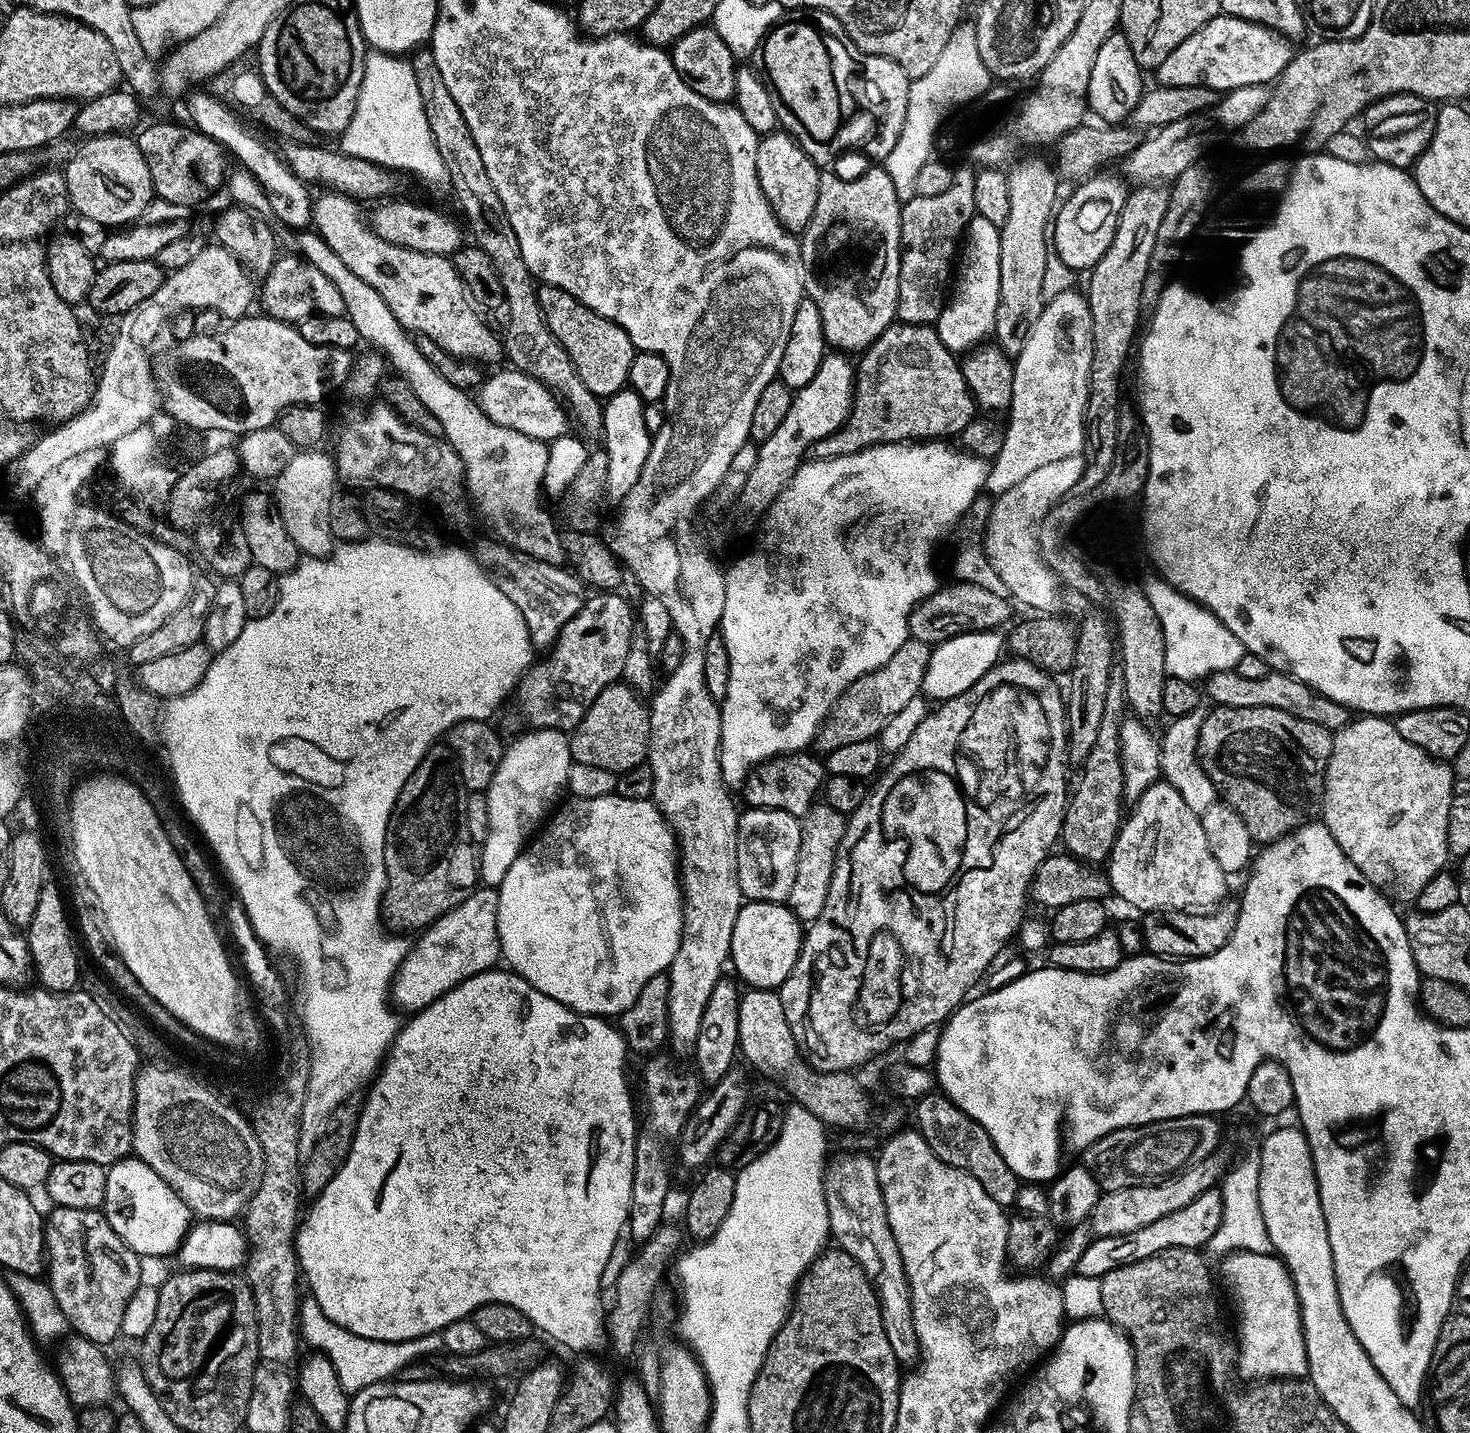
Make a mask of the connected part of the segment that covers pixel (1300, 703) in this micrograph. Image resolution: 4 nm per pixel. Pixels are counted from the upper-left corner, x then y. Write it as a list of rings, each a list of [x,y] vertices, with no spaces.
[[[1234,670],[1231,672],[1215,672],[1207,677],[1206,696],[1216,706],[1266,706],[1274,710],[1282,710],[1286,714],[1294,714],[1294,718],[1302,718],[1306,722],[1314,722],[1329,730],[1344,728],[1350,723],[1349,709],[1343,704],[1336,704],[1328,696],[1316,689],[1306,686],[1297,676],[1289,676],[1287,672],[1270,670],[1266,678],[1242,678]]]

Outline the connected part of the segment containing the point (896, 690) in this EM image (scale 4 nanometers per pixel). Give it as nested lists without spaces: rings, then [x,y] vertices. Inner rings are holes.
[[[909,639],[878,670],[867,672],[858,678],[836,700],[836,704],[828,713],[827,720],[820,726],[814,741],[815,747],[820,747],[824,754],[838,750],[840,746],[850,746],[850,742],[877,739],[880,731],[899,714],[903,708],[912,704],[912,699],[921,695],[924,687],[926,666],[930,662],[932,648],[929,645]]]

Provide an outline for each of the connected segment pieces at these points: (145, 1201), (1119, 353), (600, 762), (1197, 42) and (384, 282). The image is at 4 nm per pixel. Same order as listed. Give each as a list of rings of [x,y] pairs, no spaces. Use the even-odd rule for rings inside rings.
[[[125,1158],[108,1168],[102,1211],[117,1230],[140,1228],[140,1236],[148,1240],[148,1252],[152,1256],[176,1254],[194,1220],[186,1201],[139,1158]]]
[[[1163,183],[1142,184],[1133,187],[1131,191],[1129,191],[1128,196],[1125,199],[1125,205],[1122,206],[1121,217],[1118,218],[1117,230],[1114,232],[1113,241],[1110,246],[1107,247],[1101,260],[1091,268],[1086,276],[1088,277],[1086,295],[1088,297],[1088,305],[1091,308],[1092,317],[1094,318],[1094,338],[1096,341],[1094,342],[1094,358],[1092,359],[1092,377],[1088,383],[1088,401],[1086,402],[1086,410],[1084,411],[1084,451],[1082,453],[1084,470],[1082,473],[1082,480],[1084,484],[1086,482],[1092,488],[1099,489],[1101,485],[1103,485],[1106,474],[1110,474],[1110,466],[1114,462],[1114,446],[1116,445],[1116,435],[1118,434],[1118,414],[1122,410],[1122,404],[1120,404],[1120,371],[1123,370],[1124,363],[1128,360],[1128,355],[1130,355],[1131,352],[1134,352],[1134,341],[1137,339],[1138,333],[1142,328],[1142,320],[1140,324],[1140,312],[1142,313],[1142,305],[1144,303],[1144,299],[1142,298],[1142,282],[1146,282],[1146,274],[1150,271],[1150,254],[1154,254],[1154,246],[1158,242],[1158,229],[1162,227],[1162,218],[1166,218],[1168,193],[1169,189],[1165,187]]]
[[[617,682],[604,688],[602,694],[588,707],[582,722],[571,733],[572,759],[575,763],[617,774],[632,772],[647,759],[649,736],[647,705],[628,685]]]
[[[1223,14],[1214,17],[1202,30],[1194,30],[1186,42],[1174,46],[1169,56],[1154,70],[1165,88],[1206,86],[1217,94],[1232,92],[1242,86],[1268,86],[1279,80],[1292,61],[1293,41],[1261,24]]]
[[[331,190],[321,193],[312,202],[312,224],[315,231],[319,232],[326,246],[330,246],[330,250],[334,250],[334,254],[338,254],[338,258],[342,258],[342,262],[346,262],[346,266],[350,266],[350,270],[354,270],[354,274],[358,274],[358,278],[366,282],[366,286],[374,286],[374,290],[382,294],[382,302],[390,306],[394,318],[398,318],[403,328],[413,334],[434,338],[434,342],[438,342],[442,350],[452,356],[459,356],[461,360],[470,360],[481,366],[496,364],[502,360],[501,337],[497,333],[495,336],[491,326],[476,313],[477,305],[468,295],[468,288],[449,257],[422,254],[413,248],[394,246],[394,242],[386,242],[370,227],[363,210],[360,209],[363,207],[352,197]]]

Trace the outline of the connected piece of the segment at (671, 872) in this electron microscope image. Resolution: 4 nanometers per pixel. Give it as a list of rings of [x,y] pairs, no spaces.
[[[620,795],[572,798],[565,808],[557,807],[551,819],[543,825],[539,835],[525,847],[518,858],[514,858],[514,866],[506,870],[506,878],[502,878],[498,886],[500,897],[496,911],[496,933],[500,939],[503,959],[508,959],[507,967],[542,994],[562,1002],[562,1006],[566,1006],[571,1012],[579,1012],[581,1016],[613,1018],[612,1016],[618,1015],[619,1012],[627,1013],[631,1010],[634,998],[638,998],[642,986],[646,986],[650,978],[667,973],[672,960],[678,954],[684,935],[684,897],[678,879],[677,837],[666,817],[651,799],[635,800],[632,796]]]

